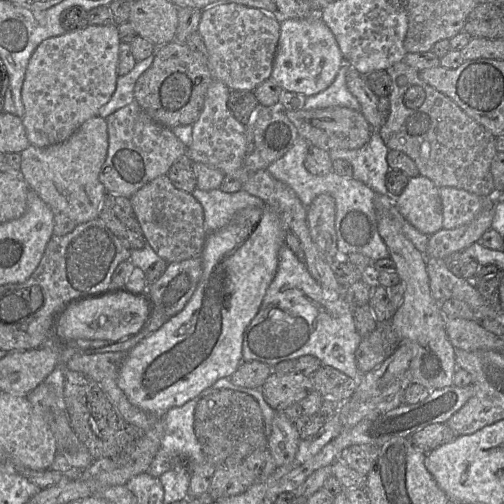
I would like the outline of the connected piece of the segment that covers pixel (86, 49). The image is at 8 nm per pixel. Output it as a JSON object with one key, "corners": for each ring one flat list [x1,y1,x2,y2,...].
{"corners":[[110,23,108,25,88,24,82,28,66,31,63,35,45,39,38,45,27,65,21,91,21,96,24,104,24,115,22,117,22,122,25,127,27,139,30,145,45,148,62,143,70,138,85,121,99,114,99,109,111,99,116,89,117,79,119,77,117,73,119,62,119,47,120,37,118,32,118,25,116,25,115,23]]}

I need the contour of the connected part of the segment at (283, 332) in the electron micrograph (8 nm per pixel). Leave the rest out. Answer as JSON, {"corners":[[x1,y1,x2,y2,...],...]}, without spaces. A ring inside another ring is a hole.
{"corners":[[285,243,278,253,276,275,258,313,244,332,242,362,259,361,273,367,282,361,312,355,322,365,358,379,355,352,361,339,345,298,331,299,311,276,306,264]]}

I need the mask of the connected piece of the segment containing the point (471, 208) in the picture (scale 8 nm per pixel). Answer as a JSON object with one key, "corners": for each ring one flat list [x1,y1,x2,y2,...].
{"corners":[[440,187,444,229,454,229,472,221,484,208,486,197,453,187]]}

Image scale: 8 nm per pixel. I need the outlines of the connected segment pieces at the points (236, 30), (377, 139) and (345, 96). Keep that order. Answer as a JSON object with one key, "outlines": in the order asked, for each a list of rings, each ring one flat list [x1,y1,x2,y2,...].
{"outlines":[[[237,3,216,4,202,10,197,32,206,45,214,78,230,90,254,91,271,78,280,22,270,14]],[[372,130,369,142,355,150,332,150,329,155,332,161,341,159,351,164,353,178,369,187,374,193,390,199,396,206,398,196,390,194,386,188,386,175,390,169,387,163,389,148,378,131]],[[344,65,333,83,326,90,307,97,303,110,323,109,334,106,361,111,360,103,347,87,346,68]]]}

